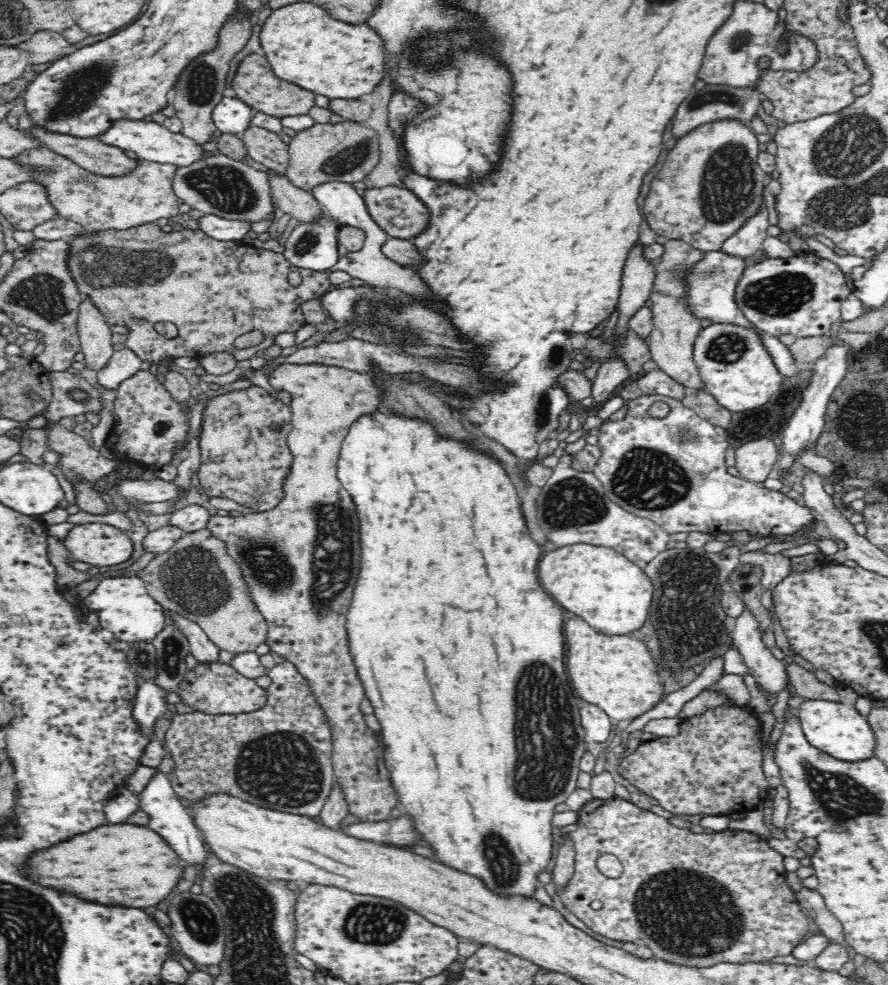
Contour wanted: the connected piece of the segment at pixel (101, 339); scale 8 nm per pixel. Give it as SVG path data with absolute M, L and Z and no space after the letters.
M84 296L78 308L76 326L85 366L96 372L102 370L106 362L110 362L114 352L111 337L113 333L105 316L87 296Z

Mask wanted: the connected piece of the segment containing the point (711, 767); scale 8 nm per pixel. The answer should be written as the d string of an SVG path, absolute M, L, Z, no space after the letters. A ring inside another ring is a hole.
M735 704L715 706L692 718L683 719L679 727L680 731L678 731L676 736L663 736L657 739L643 741L632 754L621 759L617 767L617 772L621 774L622 778L629 780L630 784L636 786L643 794L655 798L664 810L668 810L668 812L672 812L676 816L694 816L694 814L714 816L716 814L728 814L728 812L744 812L747 814L750 810L762 806L768 799L769 782L762 768L763 747L760 747L760 718L758 718L758 713L754 709L749 706L741 707Z

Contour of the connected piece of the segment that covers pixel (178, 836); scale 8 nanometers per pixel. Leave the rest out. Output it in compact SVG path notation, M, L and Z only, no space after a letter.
M158 767L154 769L156 769L154 778L146 784L142 792L136 793L140 797L140 809L146 812L147 818L150 819L148 825L152 830L160 832L160 836L172 844L172 848L178 852L178 856L184 862L203 866L207 849L202 840L202 831L198 829L194 817L188 812L187 804L176 794L167 775L162 773Z

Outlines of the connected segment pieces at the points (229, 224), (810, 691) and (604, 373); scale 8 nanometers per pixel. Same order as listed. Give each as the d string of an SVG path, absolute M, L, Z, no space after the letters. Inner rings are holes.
M206 215L197 220L198 229L219 241L240 241L252 230L252 221L228 220Z
M795 662L790 664L785 663L785 670L790 678L790 683L796 689L796 693L802 698L841 702L840 694L838 694L833 686L820 682L814 673L800 667Z
M610 358L602 362L591 386L593 402L603 404L614 396L614 390L618 390L629 379L631 374L621 358Z

